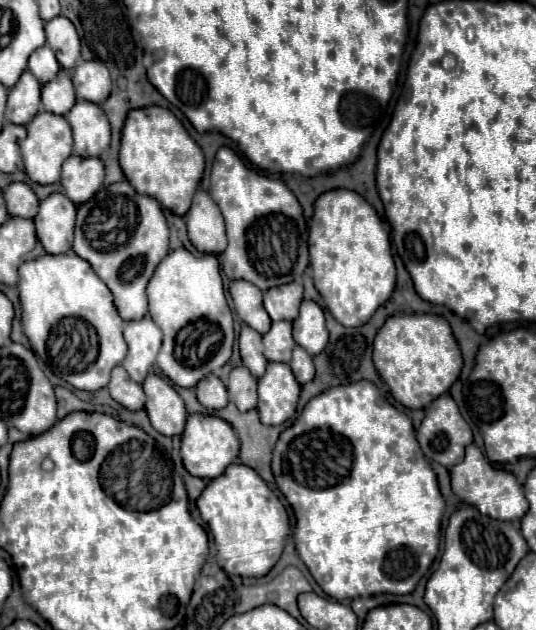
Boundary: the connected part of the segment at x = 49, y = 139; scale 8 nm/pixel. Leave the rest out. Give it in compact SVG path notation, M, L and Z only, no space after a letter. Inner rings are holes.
M39 112L31 124L27 124L27 138L21 144L23 164L27 176L37 184L55 184L61 176L61 164L71 156L73 152L73 138L71 138L71 126L67 124L65 116L51 116L51 112Z

